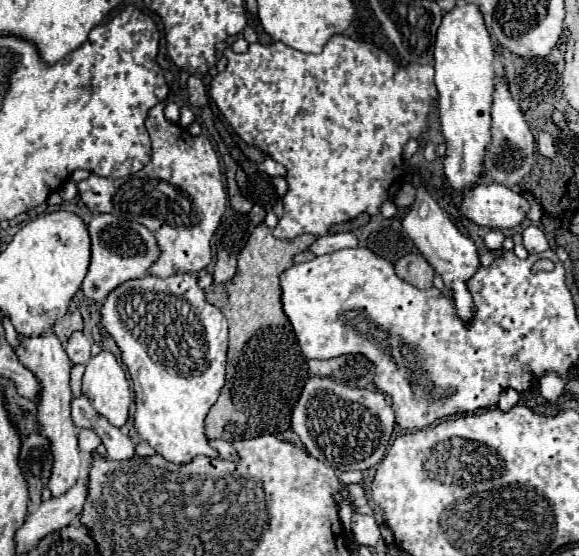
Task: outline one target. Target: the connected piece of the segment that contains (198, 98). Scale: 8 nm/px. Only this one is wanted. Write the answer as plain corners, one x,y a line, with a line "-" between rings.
190,76
188,78
188,94
190,94
190,104
192,106
206,106
208,104
208,96
206,96
206,88
202,84
202,80
198,76

